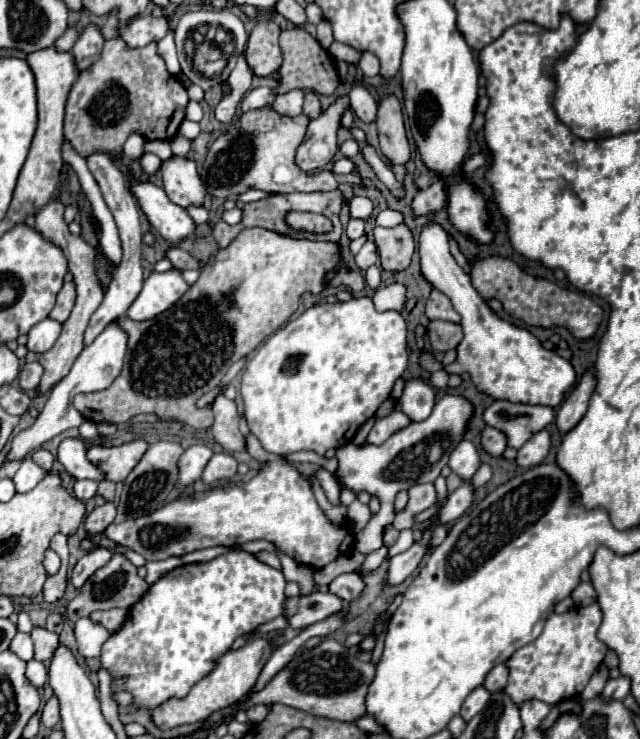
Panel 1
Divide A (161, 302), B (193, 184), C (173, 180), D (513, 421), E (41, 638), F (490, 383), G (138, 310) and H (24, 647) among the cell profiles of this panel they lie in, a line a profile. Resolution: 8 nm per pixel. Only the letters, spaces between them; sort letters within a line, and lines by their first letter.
A G
B C
D
E
F
H

